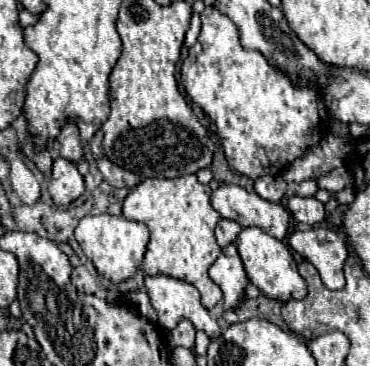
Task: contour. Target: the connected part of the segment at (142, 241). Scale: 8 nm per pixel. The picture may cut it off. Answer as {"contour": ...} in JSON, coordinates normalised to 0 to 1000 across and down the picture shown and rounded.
{"contour":[[[297,582],[232,587],[216,598],[216,609],[205,620],[205,658],[216,664],[227,697],[238,708],[249,708],[249,719],[270,751],[281,751],[286,762],[297,762],[308,773],[341,768],[373,740],[395,669],[400,669],[400,653],[405,653],[405,631],[389,609],[351,604],[341,593],[314,593]]]}

